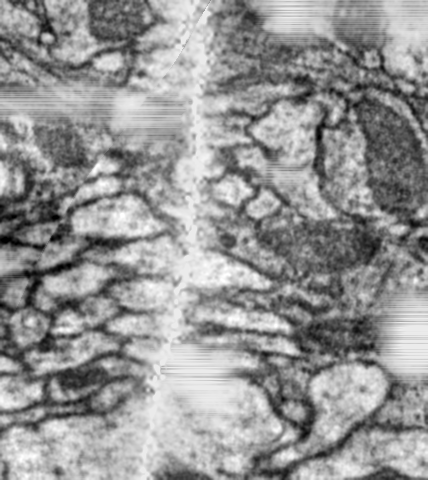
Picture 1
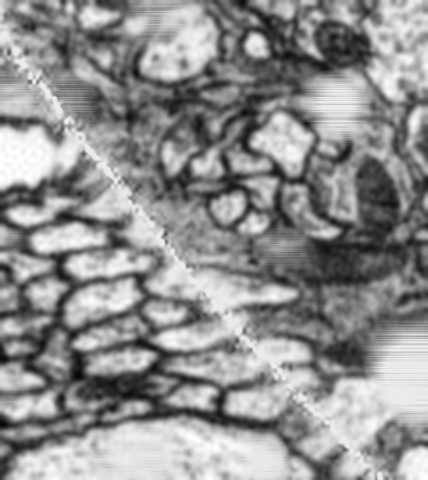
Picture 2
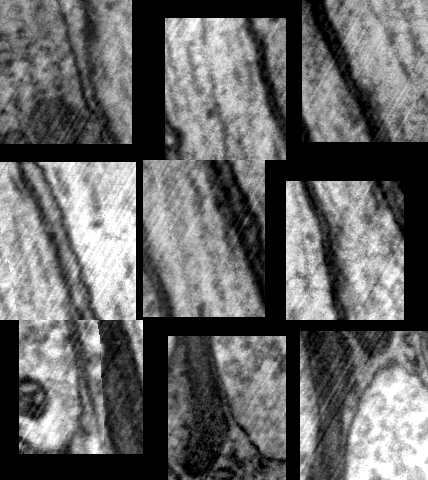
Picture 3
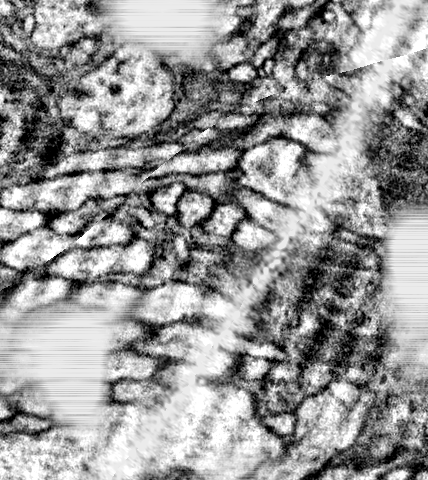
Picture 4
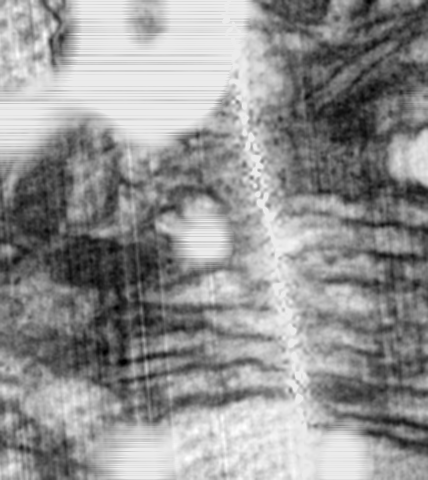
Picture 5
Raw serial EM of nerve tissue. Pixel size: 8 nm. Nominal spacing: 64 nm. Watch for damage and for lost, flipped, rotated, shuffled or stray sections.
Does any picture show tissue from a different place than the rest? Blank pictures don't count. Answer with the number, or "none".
3

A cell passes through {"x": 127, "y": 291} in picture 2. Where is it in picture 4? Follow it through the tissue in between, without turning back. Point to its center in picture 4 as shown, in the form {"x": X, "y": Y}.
{"x": 33, "y": 292}

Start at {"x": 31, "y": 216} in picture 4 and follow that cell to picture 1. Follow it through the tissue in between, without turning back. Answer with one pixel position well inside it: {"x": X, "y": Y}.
{"x": 39, "y": 235}

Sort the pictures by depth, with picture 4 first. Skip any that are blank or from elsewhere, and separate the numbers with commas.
4, 1, 5, 2

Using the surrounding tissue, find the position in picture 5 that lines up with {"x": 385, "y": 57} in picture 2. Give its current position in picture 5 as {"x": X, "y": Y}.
{"x": 35, "y": 56}

